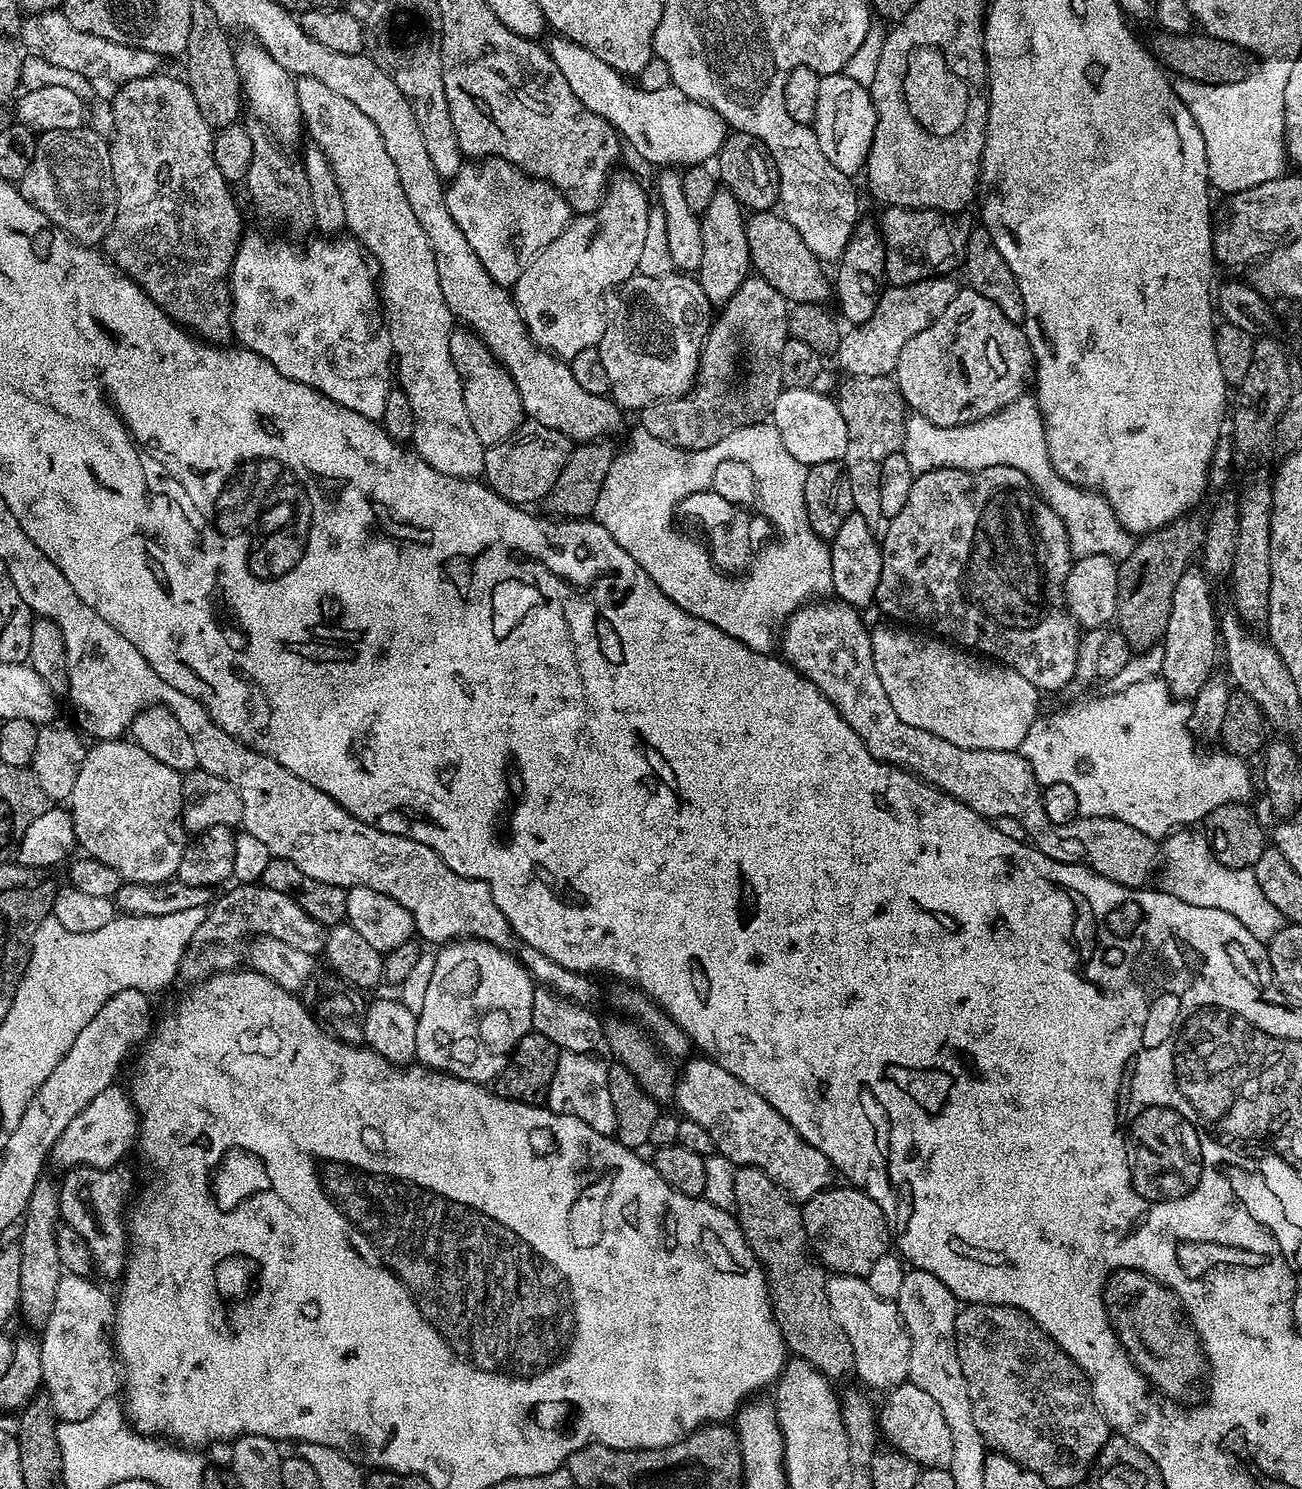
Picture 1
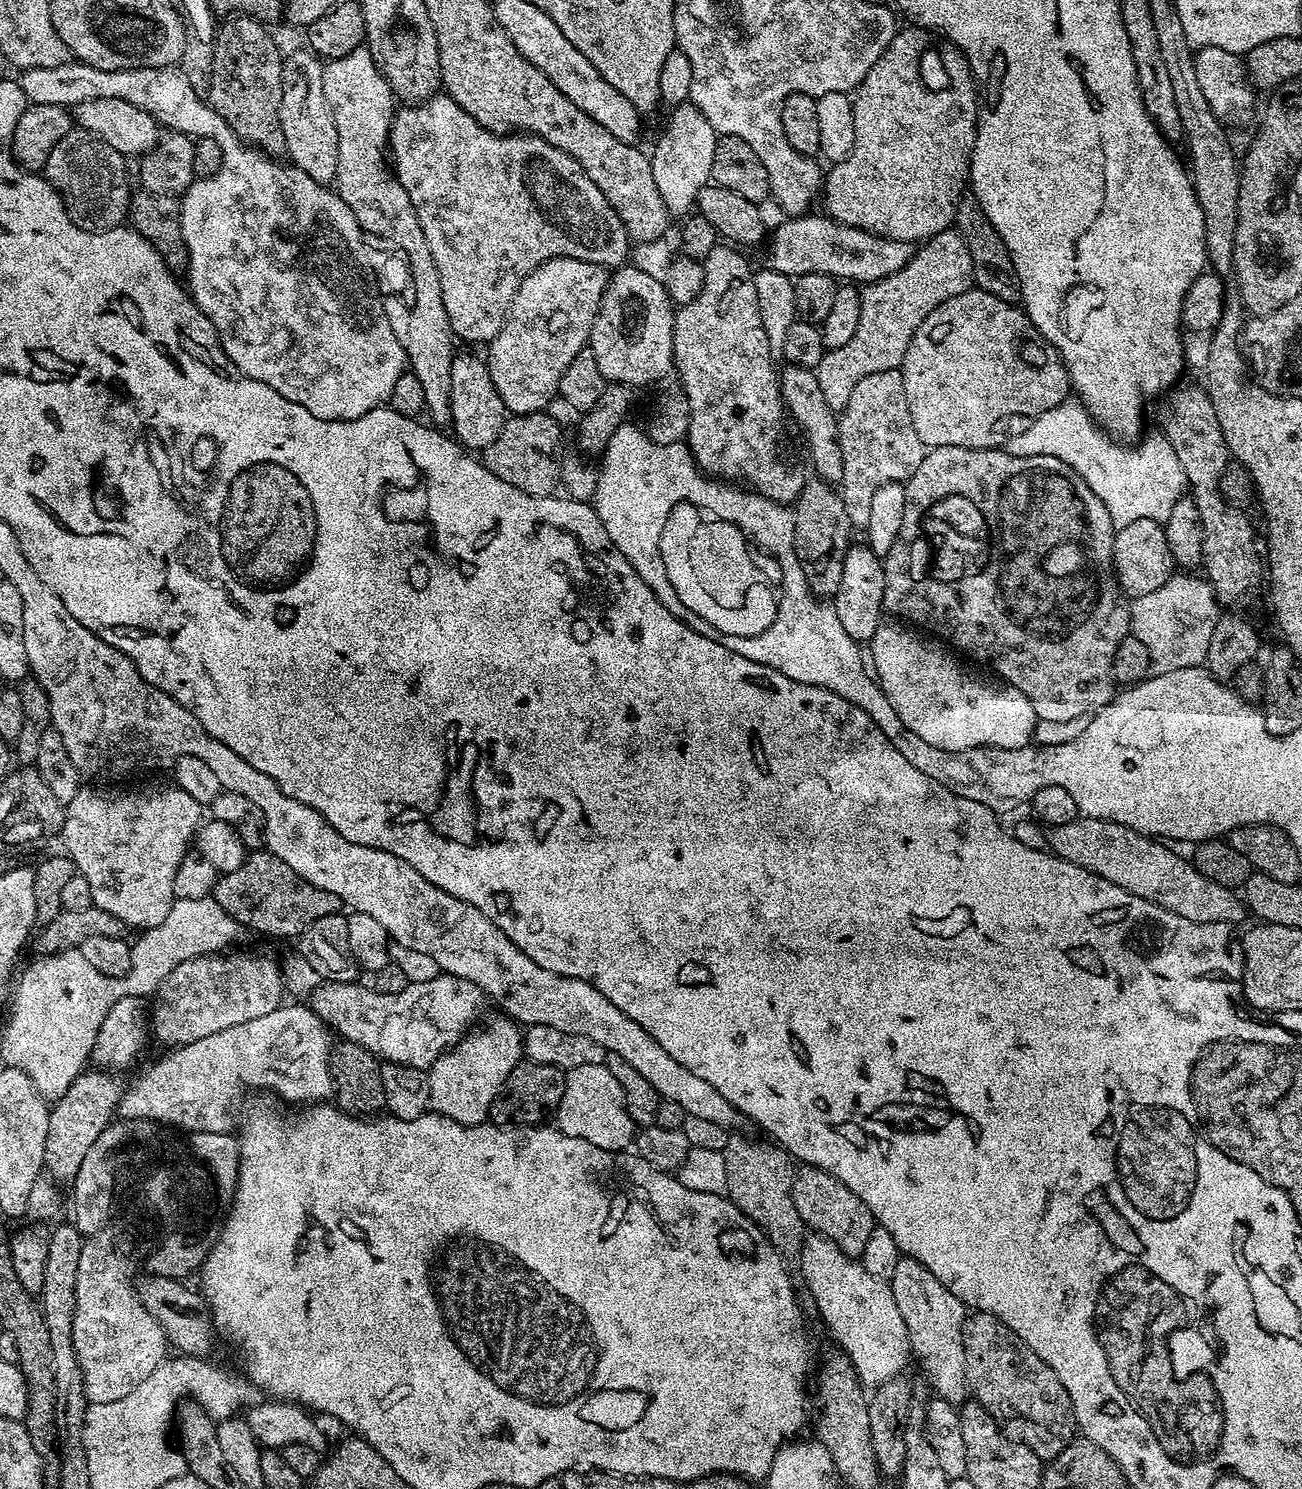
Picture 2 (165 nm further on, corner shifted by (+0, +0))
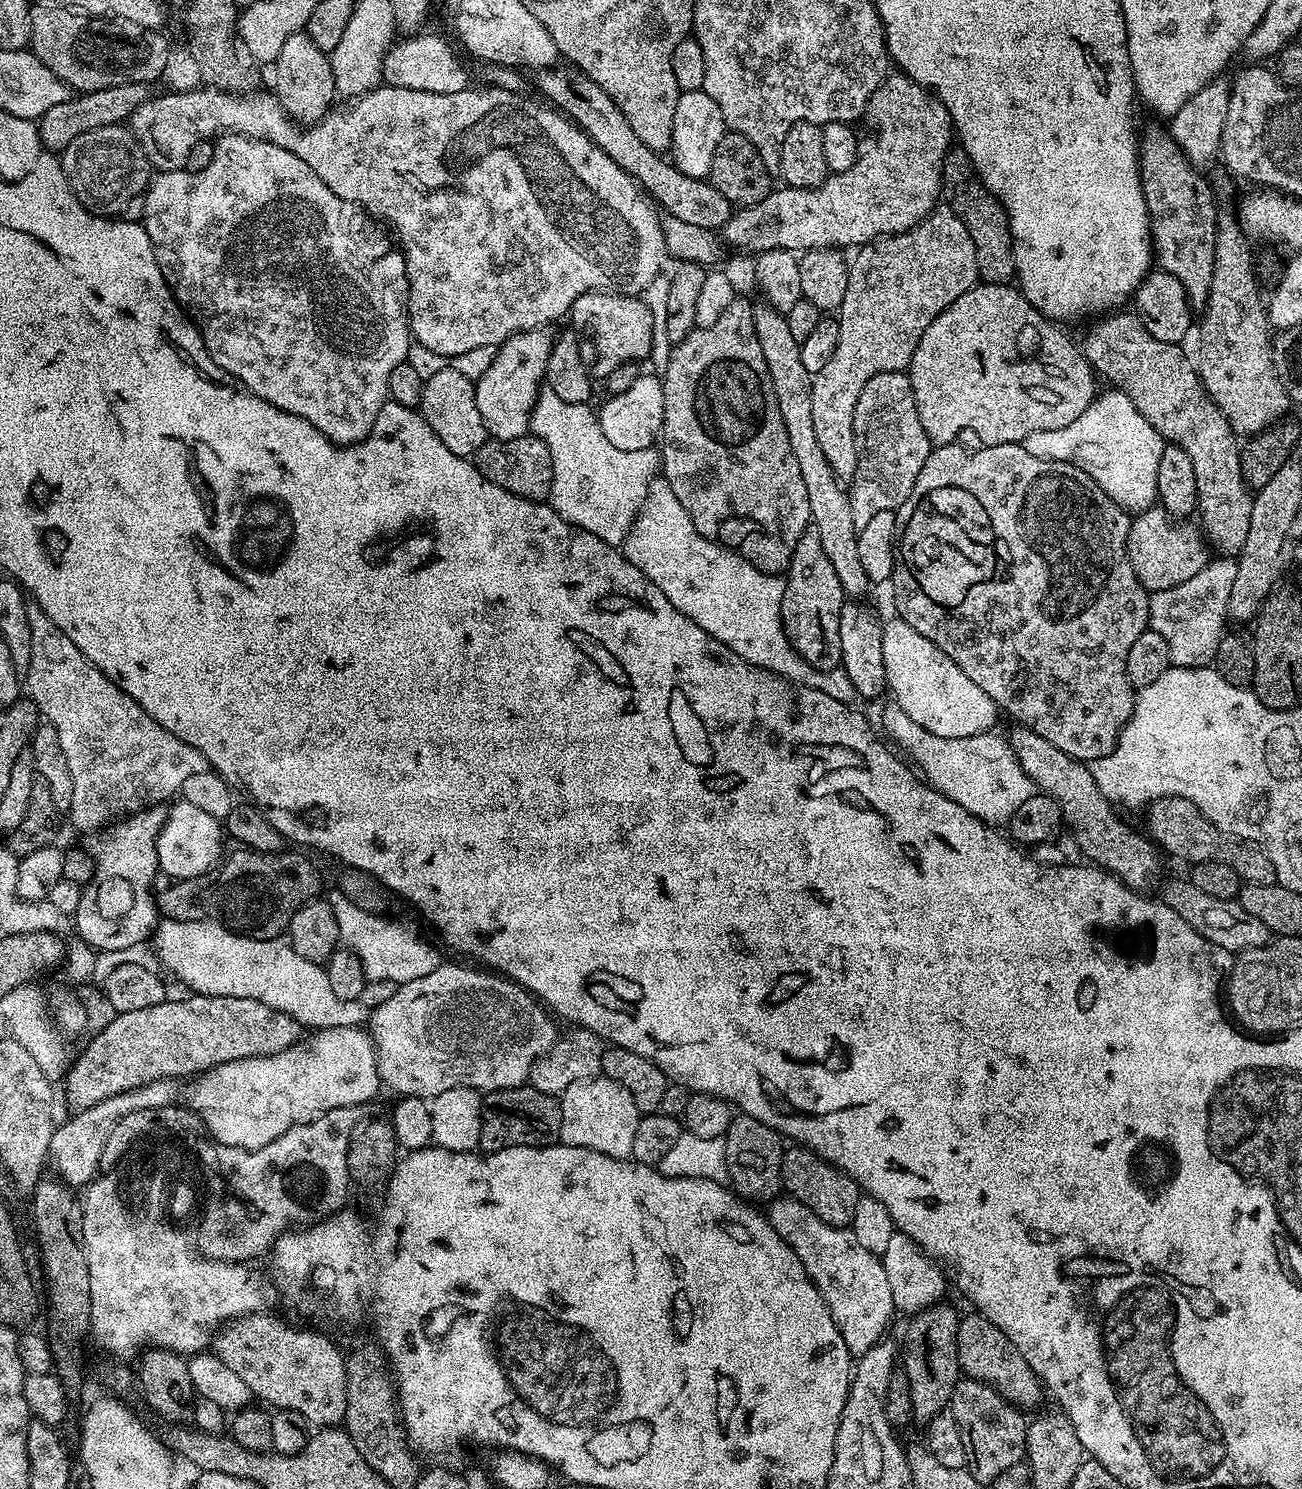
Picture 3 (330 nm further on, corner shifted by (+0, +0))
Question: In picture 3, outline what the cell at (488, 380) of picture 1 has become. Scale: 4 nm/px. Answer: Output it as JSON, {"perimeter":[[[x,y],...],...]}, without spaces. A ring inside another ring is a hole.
{"perimeter":[[[450,366],[438,369],[432,377],[429,375],[425,379],[418,411],[430,430],[438,434],[442,446],[450,450],[450,454],[465,458],[475,457],[476,451],[490,439],[486,422],[482,422],[482,414],[478,414],[474,381],[466,378],[466,374],[458,374],[458,370]]]}

